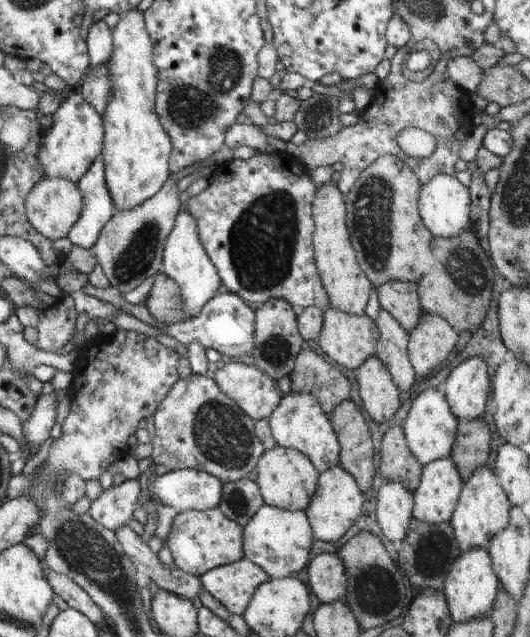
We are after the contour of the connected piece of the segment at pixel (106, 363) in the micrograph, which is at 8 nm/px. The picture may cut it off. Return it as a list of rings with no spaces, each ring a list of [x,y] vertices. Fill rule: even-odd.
[[[117,329],[111,338],[98,336],[78,349],[79,362],[72,371],[69,413],[62,434],[55,439],[43,468],[43,478],[60,486],[67,476],[77,474],[86,481],[99,480],[115,460],[130,452],[141,420],[153,418],[159,402],[179,380],[177,350],[165,346],[153,336]]]

